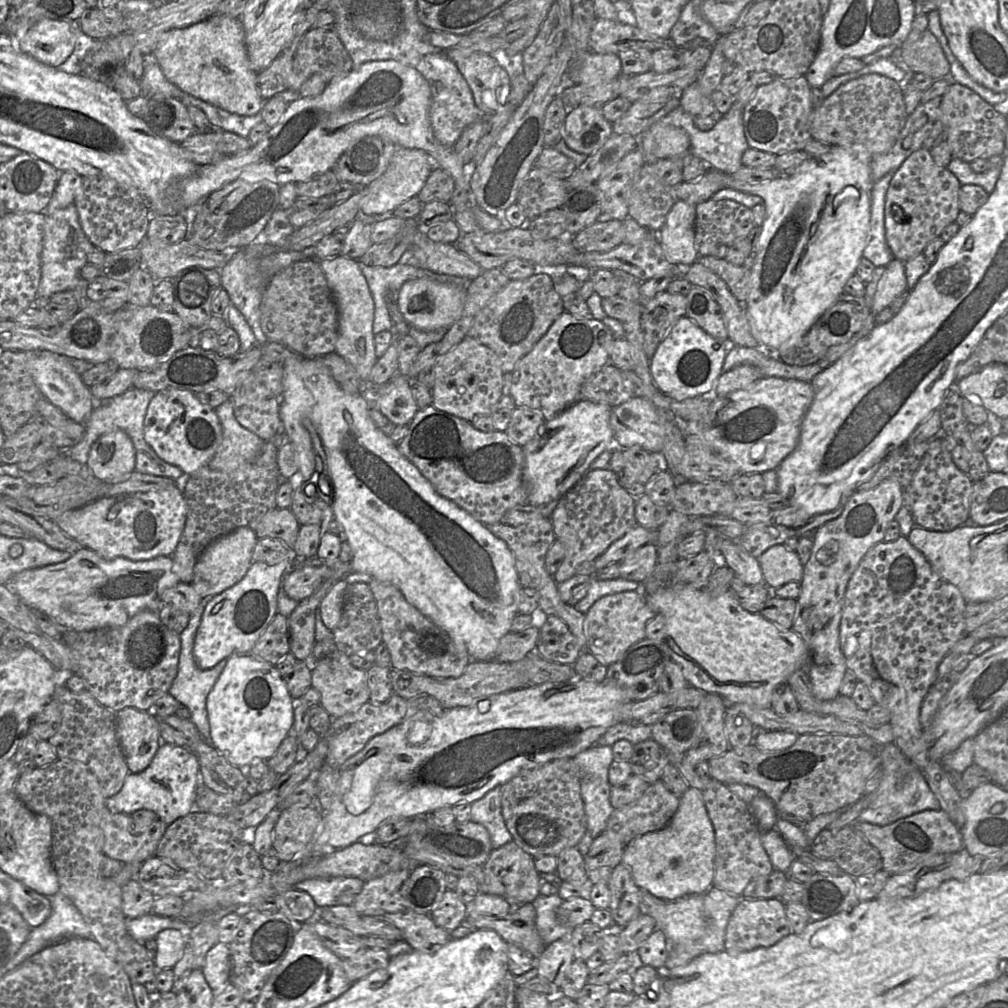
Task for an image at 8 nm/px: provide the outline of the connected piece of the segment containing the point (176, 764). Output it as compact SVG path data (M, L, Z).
M162 742L150 765L139 773L126 776L120 791L108 799L108 806L114 812L132 814L148 809L158 815L166 825L193 812L200 786L200 769L197 757L184 747Z

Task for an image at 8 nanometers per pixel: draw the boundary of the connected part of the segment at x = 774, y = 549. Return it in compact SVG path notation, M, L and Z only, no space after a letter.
M776 544L757 557L763 573L764 584L776 589L788 582L801 581L804 566L797 553L787 549L783 544Z

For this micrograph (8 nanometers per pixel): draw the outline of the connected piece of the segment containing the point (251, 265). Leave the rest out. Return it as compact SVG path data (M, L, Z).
M263 246L262 260L257 264L255 258L245 254L245 250L237 251L231 260L219 270L221 288L226 290L231 304L234 305L244 316L250 325L257 343L263 344L268 341L260 325L260 306L263 292L270 278L276 273L288 267L295 261L314 257L314 247L302 251L279 250L273 246Z

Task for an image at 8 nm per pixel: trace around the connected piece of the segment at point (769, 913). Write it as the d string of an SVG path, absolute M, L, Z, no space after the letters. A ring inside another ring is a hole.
M740 898L733 910L725 931L724 950L728 953L741 953L759 947L769 947L791 933L785 911L786 904L779 898L745 899Z

